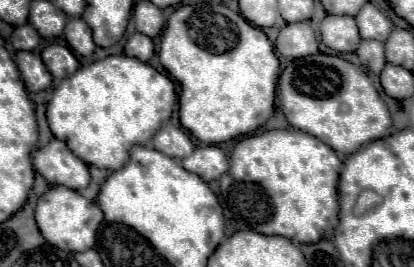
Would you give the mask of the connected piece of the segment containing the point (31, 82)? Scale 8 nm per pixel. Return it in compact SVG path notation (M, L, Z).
M18 52L16 66L18 66L22 80L30 92L46 90L52 84L52 74L48 74L38 52Z

